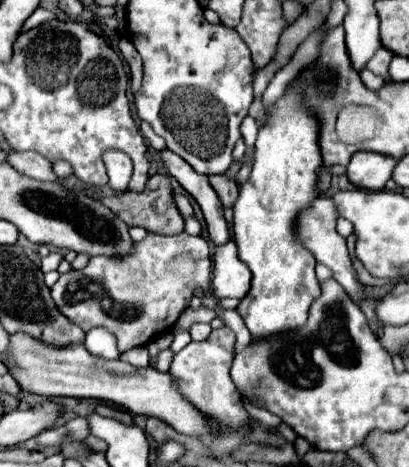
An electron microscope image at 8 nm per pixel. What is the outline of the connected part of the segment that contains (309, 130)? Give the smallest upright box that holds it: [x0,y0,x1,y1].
[233,86,321,338]

